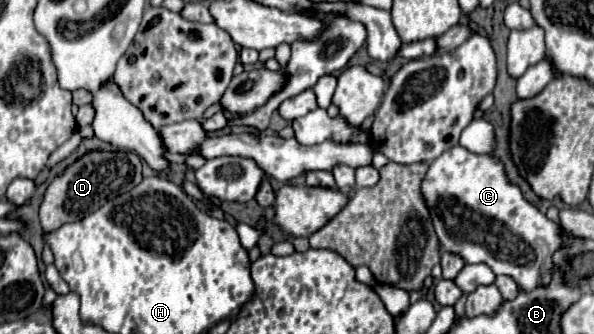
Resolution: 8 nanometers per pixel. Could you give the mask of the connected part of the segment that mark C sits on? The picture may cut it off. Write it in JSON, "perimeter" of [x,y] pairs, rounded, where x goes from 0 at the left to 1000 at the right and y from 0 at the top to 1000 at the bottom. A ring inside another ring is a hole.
{"perimeter":[[[761,437],[744,467],[737,467],[717,509],[707,575],[714,587],[717,623],[724,635],[741,754],[771,760],[785,790],[818,790],[832,820],[859,826],[875,868],[896,874],[906,856],[921,856],[938,817],[929,790],[936,749],[949,743],[949,713],[970,713],[943,671],[923,659],[902,617],[896,617],[875,575],[872,551],[859,545],[848,491],[832,461],[795,461],[778,437]]]}

